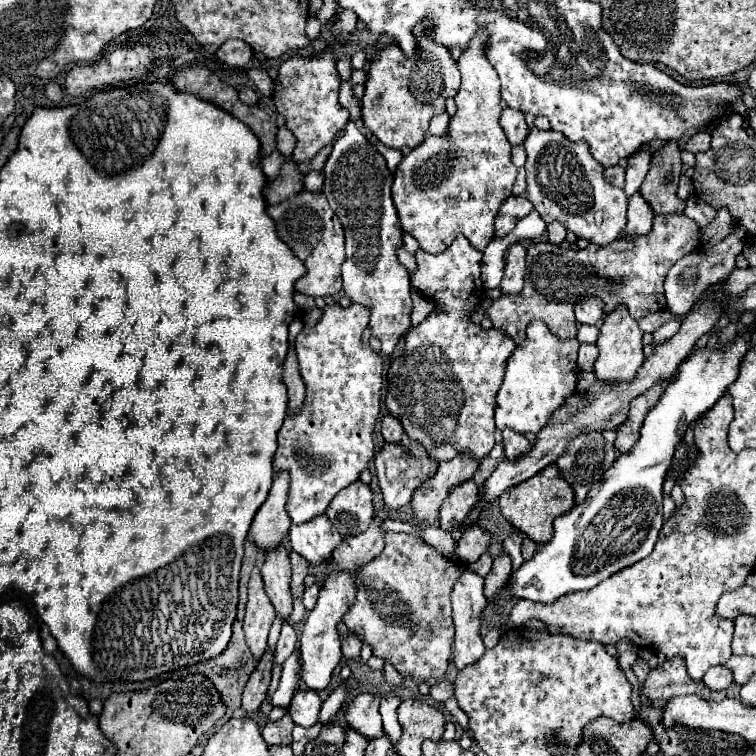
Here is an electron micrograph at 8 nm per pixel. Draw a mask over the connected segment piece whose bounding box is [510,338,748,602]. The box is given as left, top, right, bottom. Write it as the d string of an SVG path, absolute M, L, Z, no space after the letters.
M734 338L734 342L724 348L722 352L708 352L708 348L692 352L680 366L674 382L666 388L662 394L660 402L648 412L642 430L640 430L640 440L636 446L628 452L622 454L612 468L604 474L602 484L594 484L590 488L584 504L576 504L568 514L560 516L554 520L554 538L540 546L536 556L528 562L524 562L516 574L510 578L510 588L512 594L518 598L528 598L534 602L554 602L558 596L574 590L588 590L594 588L598 582L604 578L616 574L622 568L628 568L646 556L650 556L658 532L662 528L662 484L666 478L666 472L672 462L672 454L680 438L684 436L688 424L696 420L700 414L706 414L726 392L726 388L736 380L738 376L738 364L742 356L746 354L748 346L742 338Z

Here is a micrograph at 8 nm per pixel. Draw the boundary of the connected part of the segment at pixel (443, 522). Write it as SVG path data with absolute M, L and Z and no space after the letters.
M468 480L460 484L460 488L454 488L450 498L444 500L442 510L440 510L440 528L450 532L454 540L460 538L464 530L464 522L468 520L468 514L478 502L478 488L474 480Z

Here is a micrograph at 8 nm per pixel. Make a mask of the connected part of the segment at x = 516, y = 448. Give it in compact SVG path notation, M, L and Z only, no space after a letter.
M508 428L504 430L504 456L508 460L518 460L518 458L526 456L530 446L532 444L526 440L526 436L520 436L516 432L508 432Z

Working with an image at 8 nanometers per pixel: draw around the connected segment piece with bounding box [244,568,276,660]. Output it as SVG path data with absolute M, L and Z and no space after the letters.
M254 568L250 582L248 582L248 606L244 616L244 636L246 644L256 660L262 658L266 652L266 638L268 630L276 618L276 612L264 592L260 570Z

